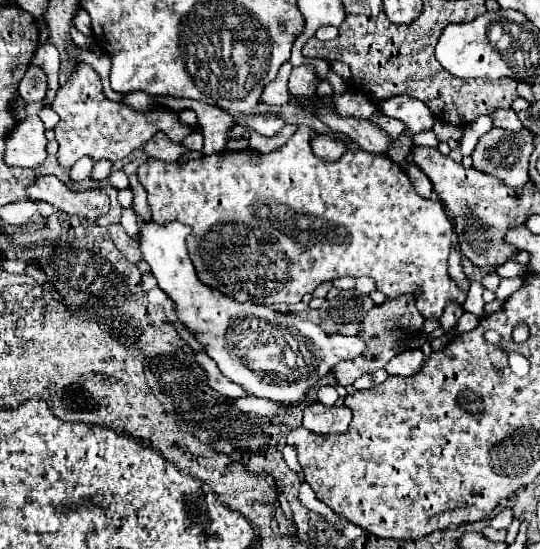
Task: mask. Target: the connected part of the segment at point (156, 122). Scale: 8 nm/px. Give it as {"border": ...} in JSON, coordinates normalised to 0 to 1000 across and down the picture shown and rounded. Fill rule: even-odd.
{"border":[[[141,117],[130,131],[130,142],[119,157],[107,160],[104,179],[96,186],[100,204],[111,211],[104,226],[104,259],[107,259],[107,299],[130,310],[152,284],[170,288],[174,295],[196,288],[204,295],[226,291],[244,281],[252,270],[270,262],[289,240],[304,240],[319,259],[337,259],[359,233],[330,222],[330,208],[322,200],[285,200],[274,208],[259,208],[241,200],[226,186],[207,186],[189,171],[185,138],[163,117]]]}

